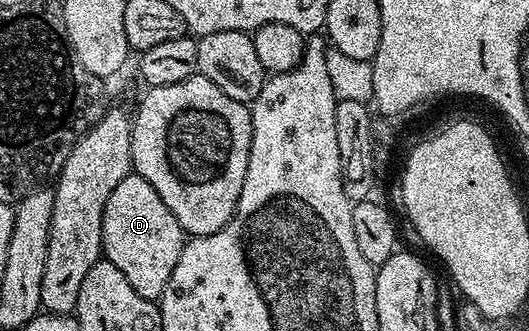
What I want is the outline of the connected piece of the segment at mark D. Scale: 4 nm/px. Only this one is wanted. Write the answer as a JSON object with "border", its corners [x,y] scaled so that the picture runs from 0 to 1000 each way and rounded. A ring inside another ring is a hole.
{"border":[[[246,526],[210,574],[210,598],[202,598],[202,622],[195,634],[195,695],[191,698],[191,743],[197,782],[208,785],[225,816],[233,816],[233,840],[248,852],[248,867],[270,900],[302,909],[308,876],[316,876],[316,852],[323,852],[323,828],[331,828],[331,792],[338,792],[338,767],[346,755],[353,704],[338,683],[331,647],[316,634],[316,610],[293,586],[293,562],[268,532]]]}

